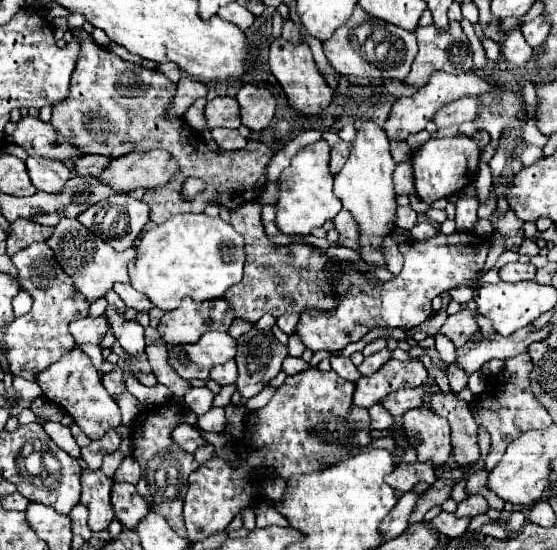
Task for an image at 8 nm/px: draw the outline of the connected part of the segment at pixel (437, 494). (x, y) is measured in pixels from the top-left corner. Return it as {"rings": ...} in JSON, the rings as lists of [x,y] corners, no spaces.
{"rings":[[[436,479],[436,483],[424,493],[424,499],[420,499],[420,503],[416,503],[416,511],[412,511],[412,519],[410,523],[414,521],[422,521],[424,519],[424,513],[428,509],[432,509],[434,505],[442,505],[446,499],[450,499],[450,491],[452,491],[452,485],[448,485],[446,481],[440,481]]]}

